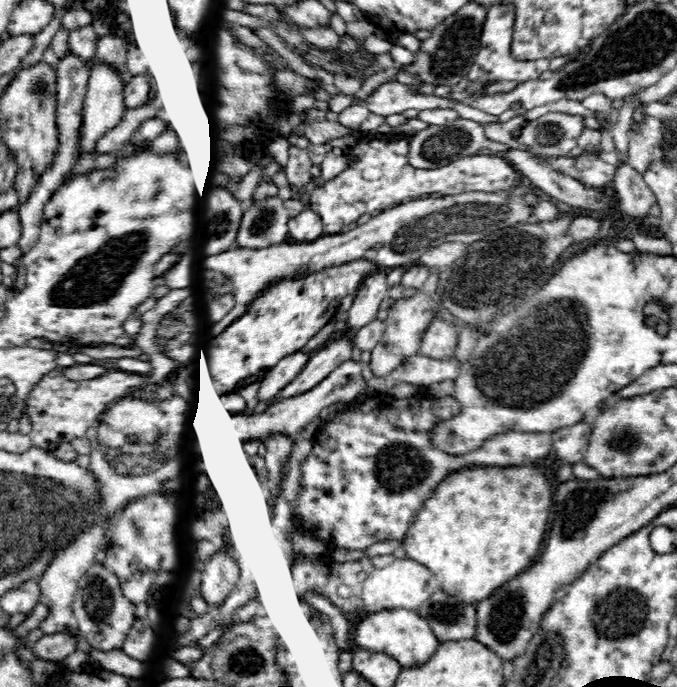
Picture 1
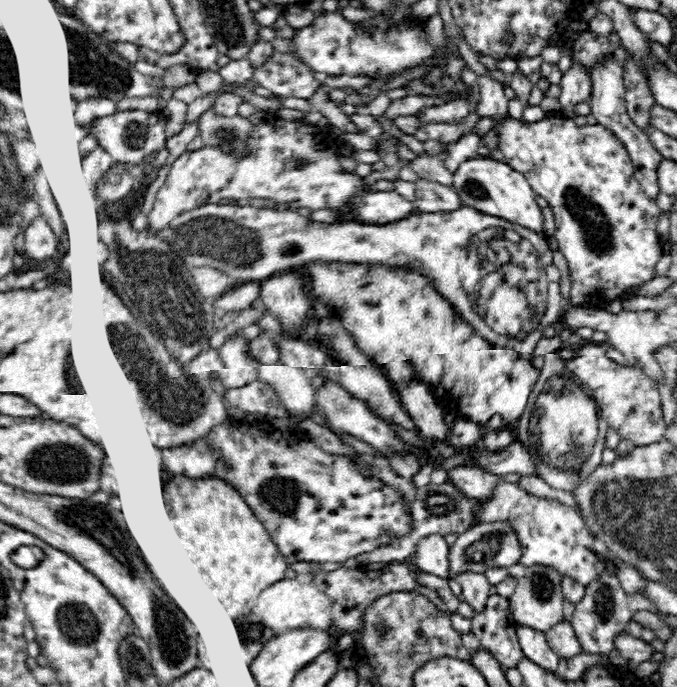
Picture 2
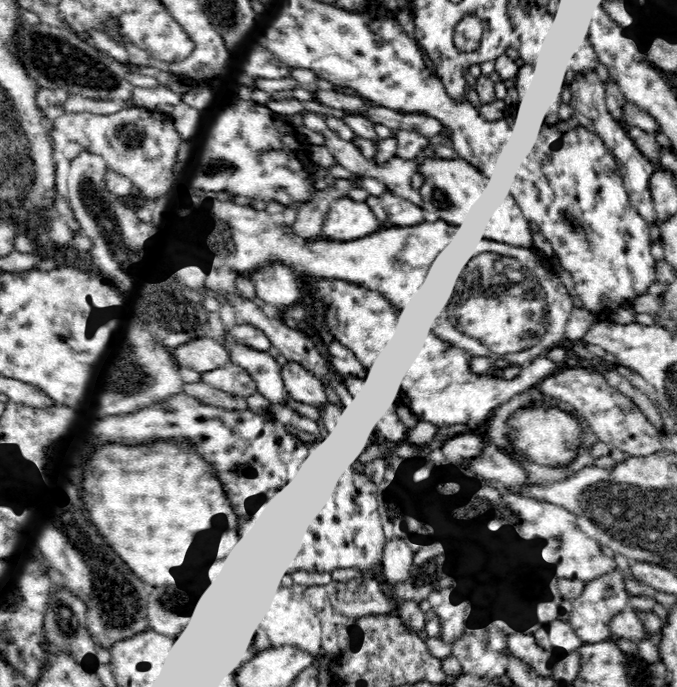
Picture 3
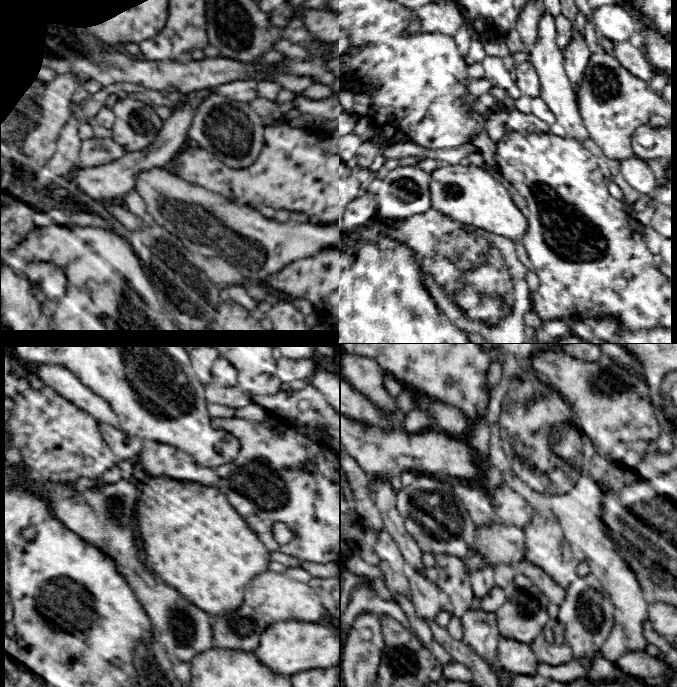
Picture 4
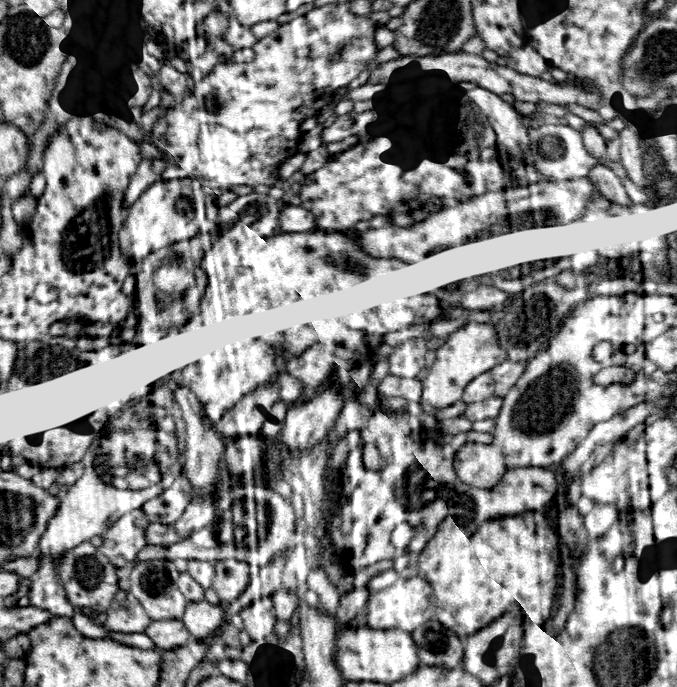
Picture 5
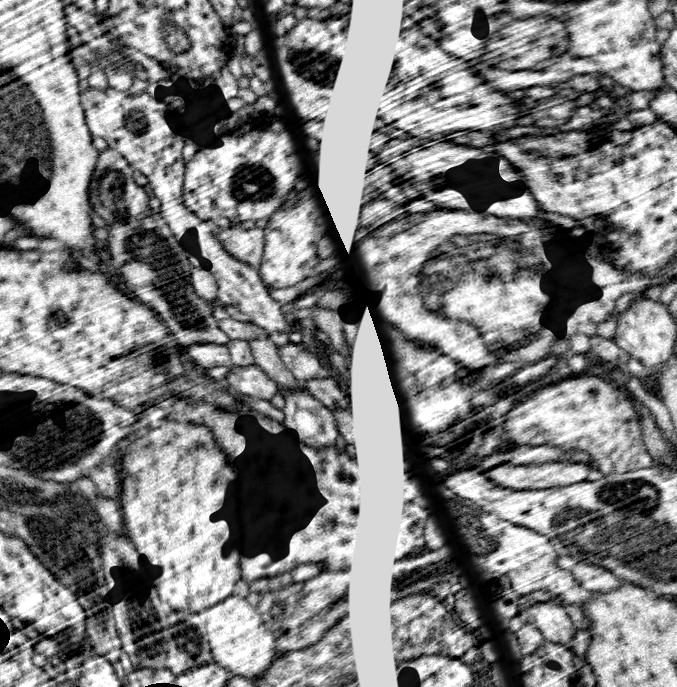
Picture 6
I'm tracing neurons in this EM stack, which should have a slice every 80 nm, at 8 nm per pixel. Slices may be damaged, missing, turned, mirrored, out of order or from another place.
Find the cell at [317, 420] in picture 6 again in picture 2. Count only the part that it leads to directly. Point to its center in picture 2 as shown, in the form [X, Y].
[291, 384]

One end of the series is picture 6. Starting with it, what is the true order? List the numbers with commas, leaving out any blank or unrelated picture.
6, 3, 2, 1, 4, 5

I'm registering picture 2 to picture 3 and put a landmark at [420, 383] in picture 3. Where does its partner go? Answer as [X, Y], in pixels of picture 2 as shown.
[469, 376]

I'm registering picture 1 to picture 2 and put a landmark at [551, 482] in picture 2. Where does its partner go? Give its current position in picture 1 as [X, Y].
[153, 480]

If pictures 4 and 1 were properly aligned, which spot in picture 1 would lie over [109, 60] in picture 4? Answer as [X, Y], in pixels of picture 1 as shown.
[579, 74]

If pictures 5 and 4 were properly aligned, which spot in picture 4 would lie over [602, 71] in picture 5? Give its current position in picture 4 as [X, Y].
[92, 40]

